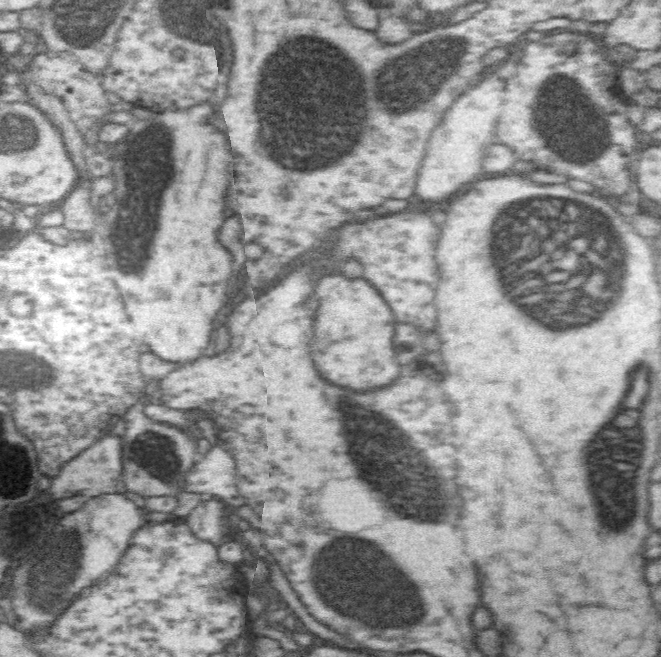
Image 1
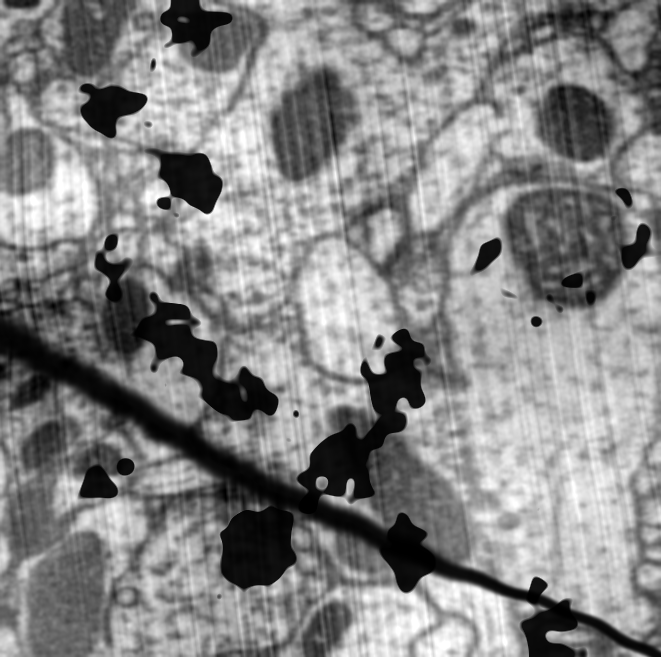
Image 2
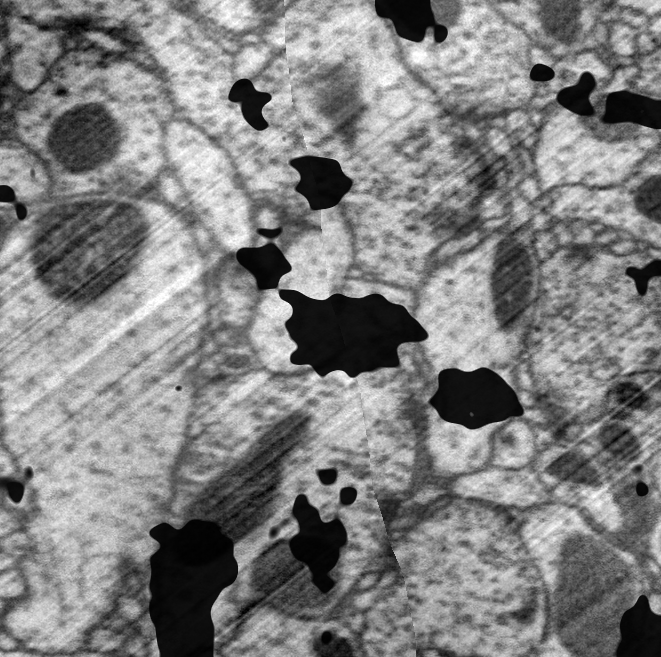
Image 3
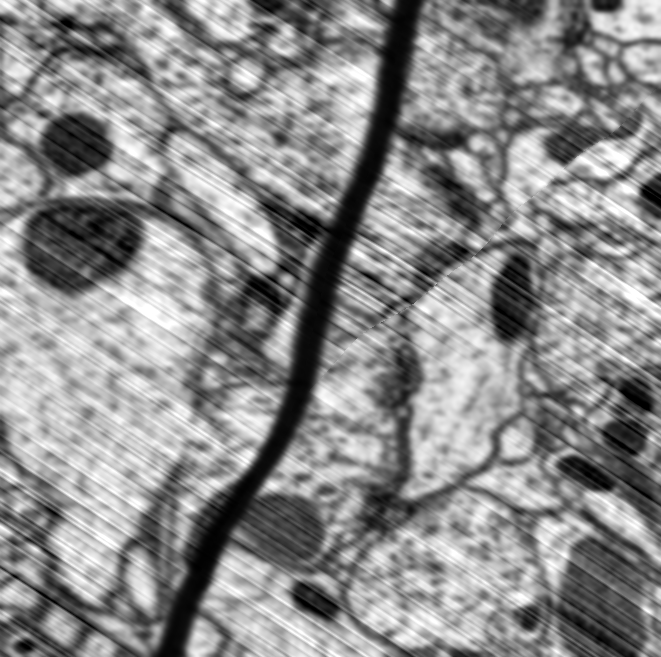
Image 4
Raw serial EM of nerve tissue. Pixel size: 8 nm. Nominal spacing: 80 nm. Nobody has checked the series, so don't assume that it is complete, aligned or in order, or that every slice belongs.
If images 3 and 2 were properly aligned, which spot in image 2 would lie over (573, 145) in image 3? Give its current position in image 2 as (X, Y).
(69, 191)

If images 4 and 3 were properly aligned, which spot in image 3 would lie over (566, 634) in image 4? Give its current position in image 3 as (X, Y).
(556, 635)

